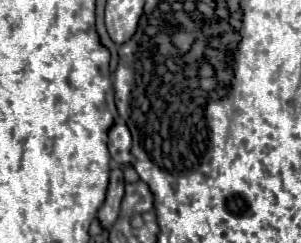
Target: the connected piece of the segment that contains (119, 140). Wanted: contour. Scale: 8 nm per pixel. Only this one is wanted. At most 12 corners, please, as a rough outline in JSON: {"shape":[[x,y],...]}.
{"shape":[[125,123],[109,129],[109,153],[117,165],[133,165]]}

